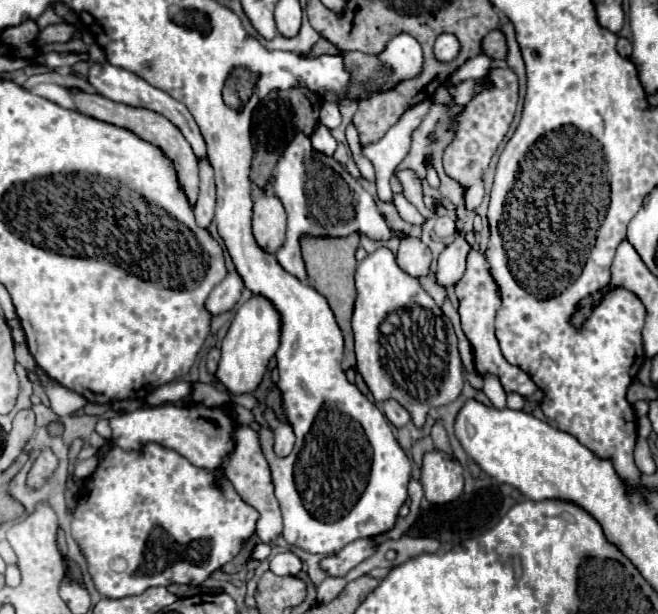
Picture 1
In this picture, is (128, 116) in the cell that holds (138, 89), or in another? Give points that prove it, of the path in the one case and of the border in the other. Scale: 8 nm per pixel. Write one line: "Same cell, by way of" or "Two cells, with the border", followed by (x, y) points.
Two cells, with the border (96, 92), (103, 95), (103, 97), (111, 98), (111, 101), (135, 107), (144, 107), (145, 109), (155, 111), (155, 113), (163, 114), (169, 121)

